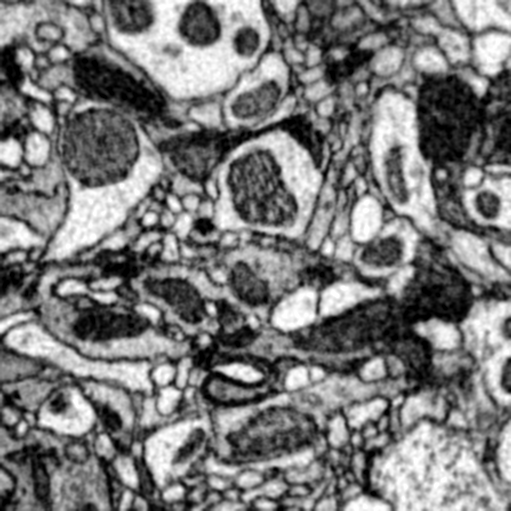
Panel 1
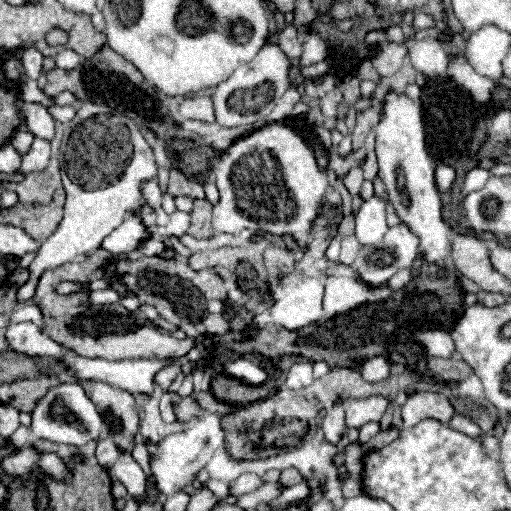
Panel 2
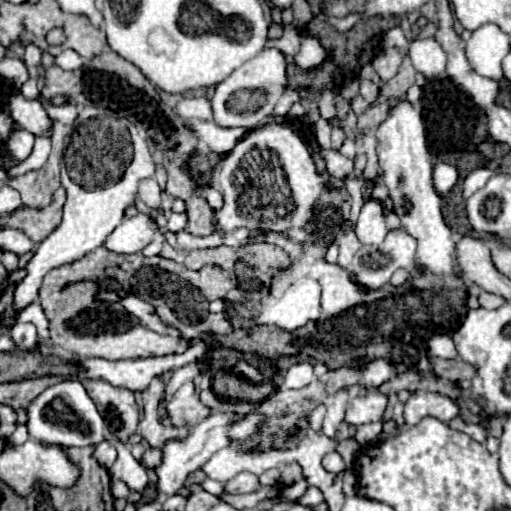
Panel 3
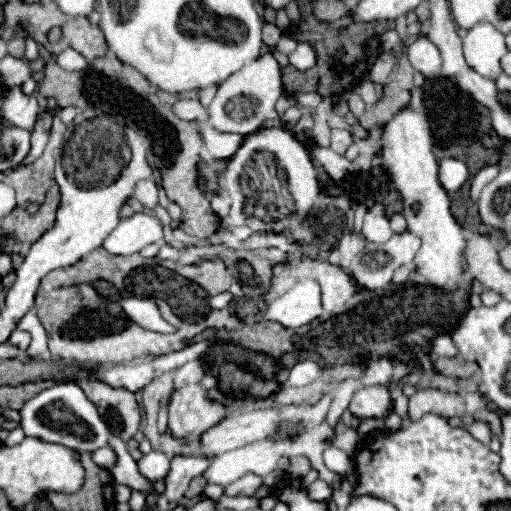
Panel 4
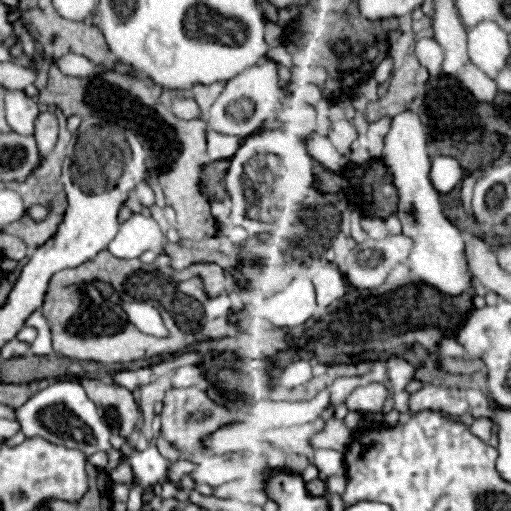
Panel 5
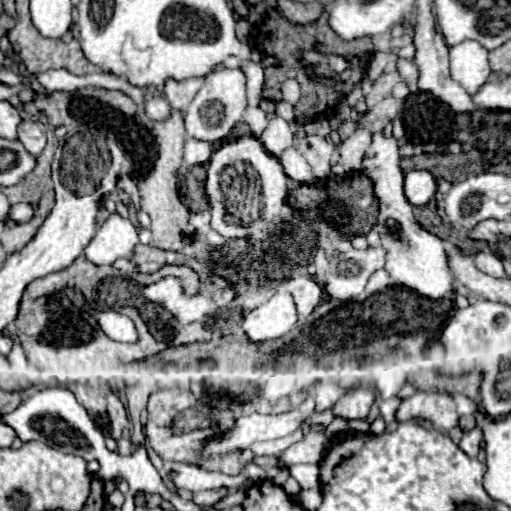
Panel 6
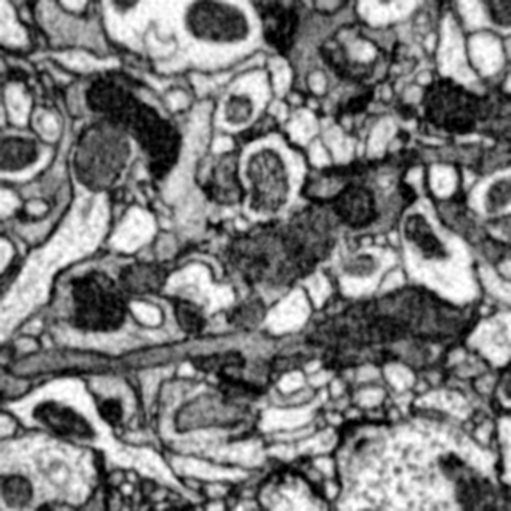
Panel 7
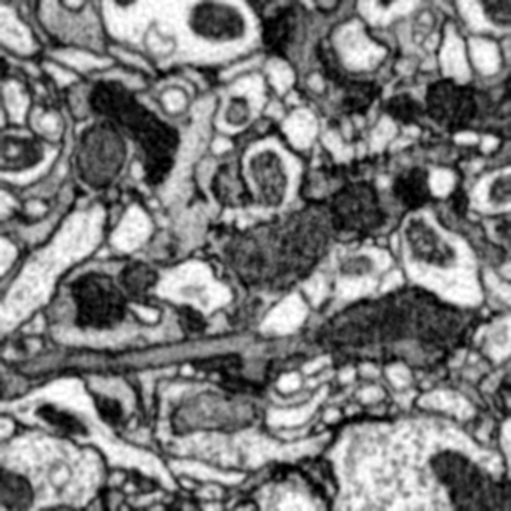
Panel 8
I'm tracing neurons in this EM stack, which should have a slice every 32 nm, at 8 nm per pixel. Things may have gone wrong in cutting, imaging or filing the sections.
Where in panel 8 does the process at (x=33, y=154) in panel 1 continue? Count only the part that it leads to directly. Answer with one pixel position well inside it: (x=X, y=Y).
(x=47, y=123)

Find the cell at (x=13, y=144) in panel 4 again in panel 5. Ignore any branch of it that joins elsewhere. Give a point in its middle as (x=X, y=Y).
(x=13, y=158)

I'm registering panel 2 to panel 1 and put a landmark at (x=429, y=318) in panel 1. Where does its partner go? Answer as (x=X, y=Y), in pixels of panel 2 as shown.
(x=422, y=322)

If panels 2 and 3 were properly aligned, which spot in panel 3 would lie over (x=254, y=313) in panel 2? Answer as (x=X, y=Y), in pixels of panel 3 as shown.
(x=254, y=313)

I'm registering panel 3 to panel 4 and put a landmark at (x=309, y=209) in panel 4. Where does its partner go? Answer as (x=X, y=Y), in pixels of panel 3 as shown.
(x=306, y=207)

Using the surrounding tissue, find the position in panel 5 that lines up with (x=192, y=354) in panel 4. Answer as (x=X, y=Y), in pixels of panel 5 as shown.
(x=188, y=361)

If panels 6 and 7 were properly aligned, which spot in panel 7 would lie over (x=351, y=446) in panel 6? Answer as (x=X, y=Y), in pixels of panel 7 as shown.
(x=369, y=437)

